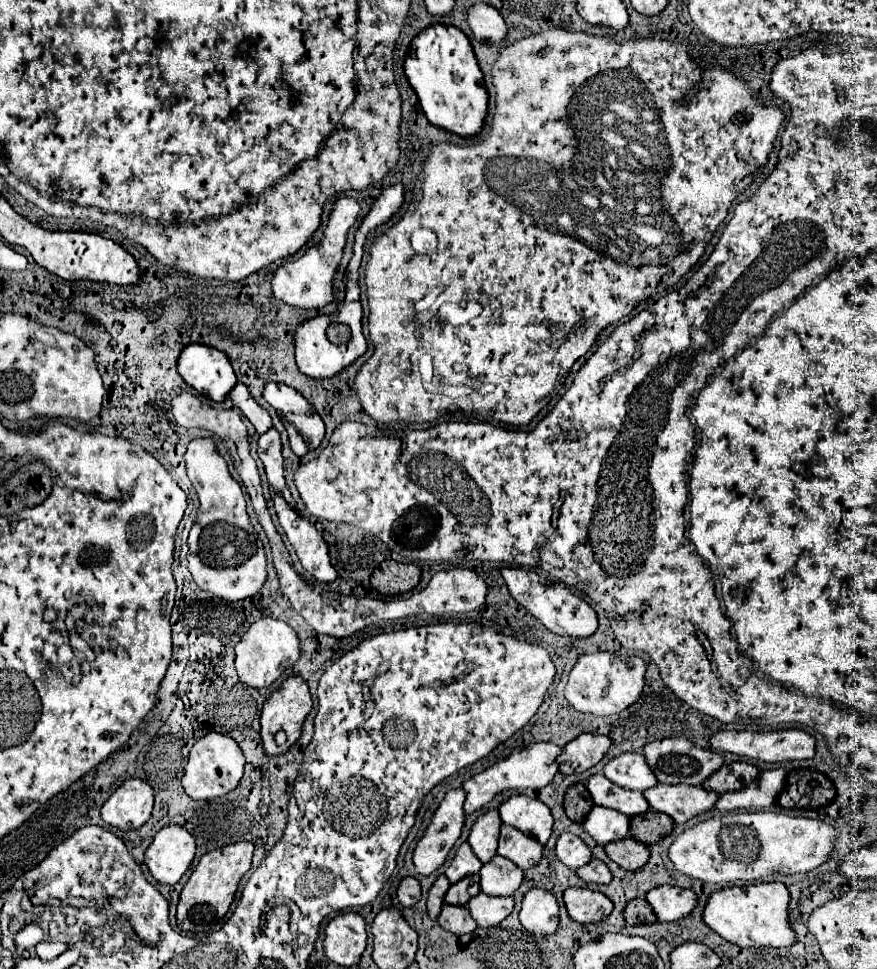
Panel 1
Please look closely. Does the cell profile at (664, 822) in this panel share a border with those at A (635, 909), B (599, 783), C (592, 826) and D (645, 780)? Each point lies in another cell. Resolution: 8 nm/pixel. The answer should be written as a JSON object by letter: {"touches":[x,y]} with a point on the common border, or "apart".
{"A":"apart","B":{"touches":[639,813]},"C":{"touches":[628,826]},"D":"apart"}

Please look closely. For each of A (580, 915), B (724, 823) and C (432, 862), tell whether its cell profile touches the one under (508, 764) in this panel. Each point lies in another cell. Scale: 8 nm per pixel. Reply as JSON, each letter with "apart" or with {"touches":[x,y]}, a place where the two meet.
{"A":"apart","B":"apart","C":{"touches":[464,800]}}

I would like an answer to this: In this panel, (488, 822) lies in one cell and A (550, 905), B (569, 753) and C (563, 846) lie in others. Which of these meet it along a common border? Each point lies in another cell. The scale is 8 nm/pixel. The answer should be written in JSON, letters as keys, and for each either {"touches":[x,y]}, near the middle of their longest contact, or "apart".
{"A":"apart","B":"apart","C":"apart"}

